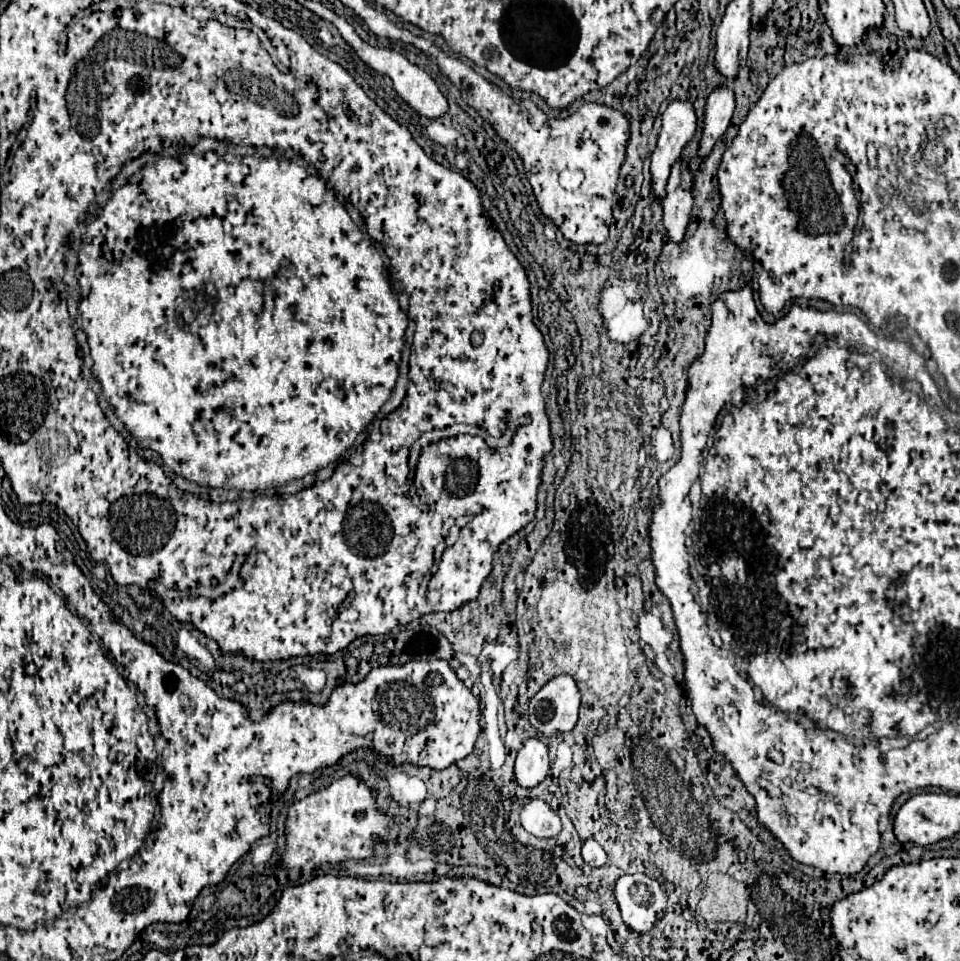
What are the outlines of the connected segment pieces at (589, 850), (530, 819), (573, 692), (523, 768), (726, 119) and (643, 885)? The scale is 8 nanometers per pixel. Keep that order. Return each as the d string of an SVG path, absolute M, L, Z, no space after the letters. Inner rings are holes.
M585 840L583 842L583 860L589 864L589 866L603 866L607 862L607 856L605 856L605 850L599 846L599 842L595 840Z
M531 798L521 808L521 826L537 838L551 838L561 832L559 816L541 798Z
M563 674L549 680L529 700L529 722L537 732L545 736L569 732L577 724L579 706L581 692L575 680Z
M537 738L525 740L523 748L517 752L515 760L515 778L519 786L533 788L545 780L549 772L549 754L547 744Z
M719 86L709 94L699 156L707 156L715 146L715 142L719 140L719 136L723 136L723 132L731 122L733 110L735 110L735 94L729 88Z
M645 874L621 876L615 886L615 898L623 922L637 934L649 932L665 914L665 892L657 880Z

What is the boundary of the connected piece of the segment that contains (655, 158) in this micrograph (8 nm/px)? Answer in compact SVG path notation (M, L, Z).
M673 100L663 114L663 126L659 132L657 148L651 156L653 190L659 198L665 196L665 186L673 162L681 156L685 144L691 140L695 130L697 116L693 104L689 100Z

